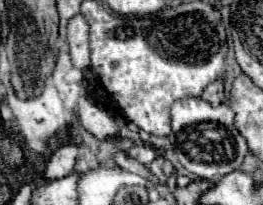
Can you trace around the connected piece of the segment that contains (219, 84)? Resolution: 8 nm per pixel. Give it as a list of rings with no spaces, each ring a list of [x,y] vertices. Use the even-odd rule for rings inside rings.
[[[217,79],[213,81],[211,85],[205,87],[205,91],[201,93],[201,99],[211,103],[211,105],[219,105],[225,101],[225,95],[223,95],[223,79]]]

